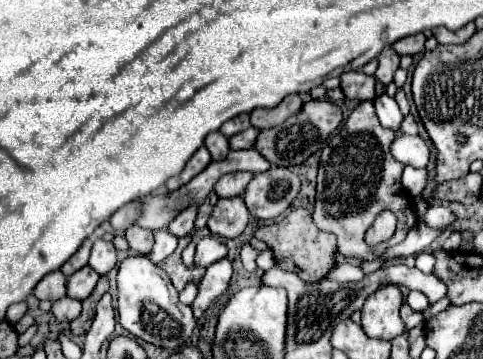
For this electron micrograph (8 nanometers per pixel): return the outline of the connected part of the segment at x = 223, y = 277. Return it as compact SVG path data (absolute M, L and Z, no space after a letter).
M226 257L216 261L216 263L212 263L206 269L206 275L202 277L202 283L200 283L198 297L192 303L196 319L214 303L214 299L218 295L222 295L228 289L230 277L232 277L232 263Z

